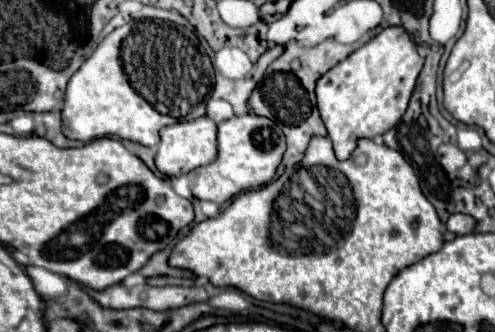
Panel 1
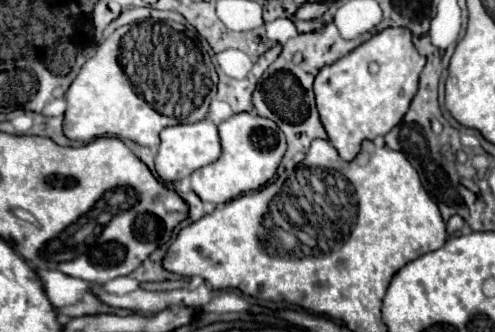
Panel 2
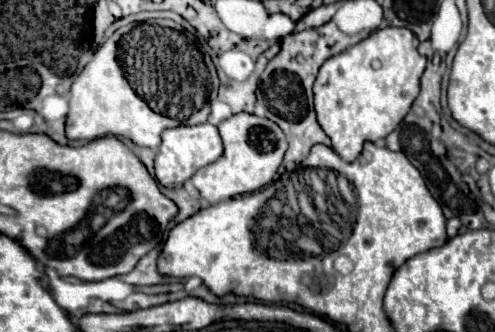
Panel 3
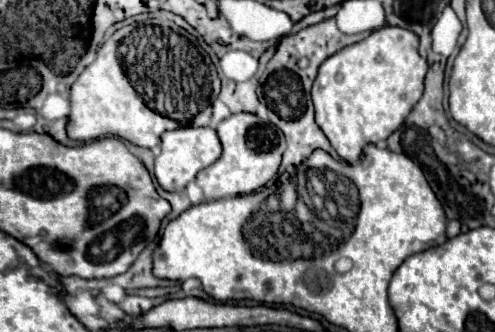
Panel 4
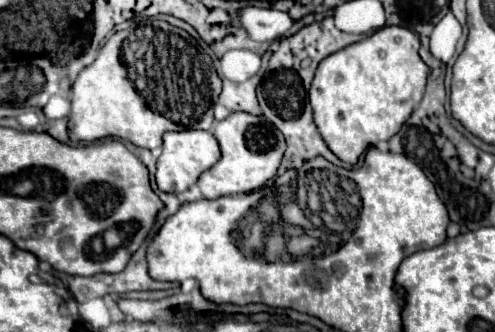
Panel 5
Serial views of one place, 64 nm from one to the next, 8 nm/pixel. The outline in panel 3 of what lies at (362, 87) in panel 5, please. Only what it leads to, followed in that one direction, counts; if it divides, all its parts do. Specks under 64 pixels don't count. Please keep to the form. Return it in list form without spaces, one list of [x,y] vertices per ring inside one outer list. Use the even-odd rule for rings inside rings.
[[[388,26],[372,32],[366,40],[354,44],[352,48],[346,48],[344,52],[328,58],[322,64],[314,82],[314,108],[318,124],[332,140],[332,148],[346,162],[354,162],[360,156],[364,142],[376,142],[380,138],[386,138],[408,114],[412,102],[420,94],[420,78],[426,70],[426,58],[418,54],[416,46],[418,40],[408,28]]]

